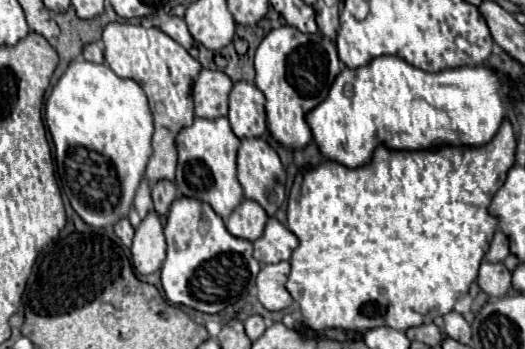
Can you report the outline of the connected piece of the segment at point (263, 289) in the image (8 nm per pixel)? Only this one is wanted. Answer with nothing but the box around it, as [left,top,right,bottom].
[256,261,292,311]

